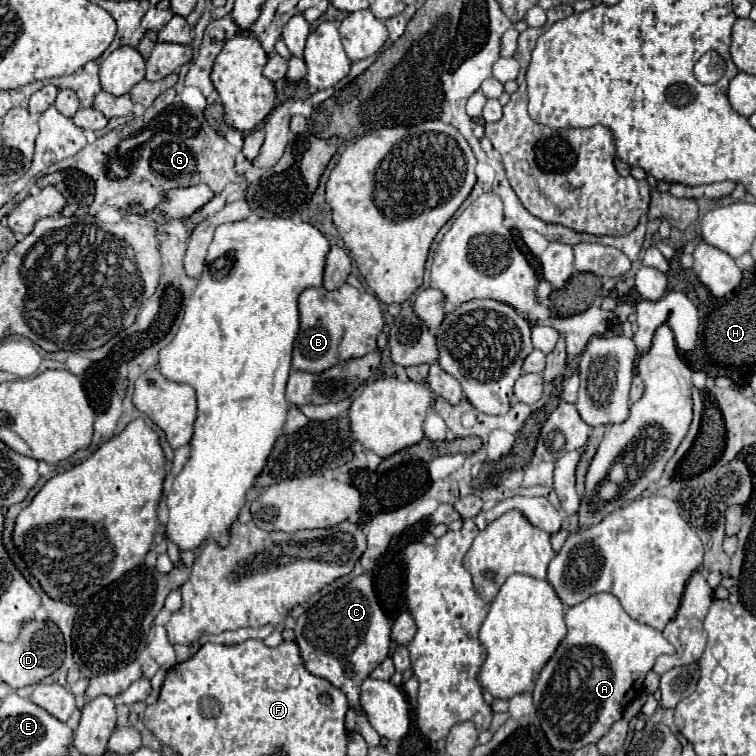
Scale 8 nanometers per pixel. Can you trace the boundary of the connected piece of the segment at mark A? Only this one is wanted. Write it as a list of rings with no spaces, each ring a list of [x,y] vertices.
[[[614,594],[588,596],[584,602],[568,608],[564,622],[568,634],[536,680],[534,706],[550,744],[556,750],[572,752],[586,744],[598,742],[608,732],[612,722],[622,718],[622,712],[628,706],[628,696],[642,688],[644,676],[652,670],[660,654],[674,654],[674,646],[662,636],[660,630],[630,618]]]

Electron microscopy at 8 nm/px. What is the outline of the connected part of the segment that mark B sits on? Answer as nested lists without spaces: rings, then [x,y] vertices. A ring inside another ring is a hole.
[[[350,284],[338,290],[308,288],[298,298],[300,330],[294,340],[292,368],[306,372],[324,372],[350,358],[360,358],[376,350],[376,338],[382,332],[382,308],[374,294],[358,292]]]

